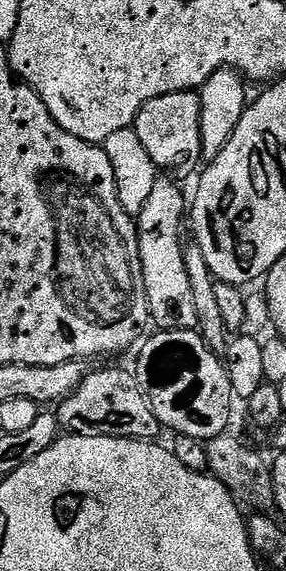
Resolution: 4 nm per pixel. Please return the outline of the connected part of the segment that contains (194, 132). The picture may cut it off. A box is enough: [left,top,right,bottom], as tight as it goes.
[131,91,203,173]

